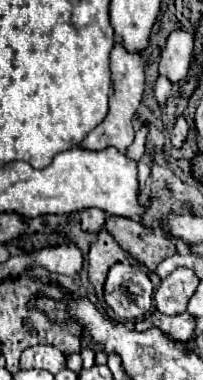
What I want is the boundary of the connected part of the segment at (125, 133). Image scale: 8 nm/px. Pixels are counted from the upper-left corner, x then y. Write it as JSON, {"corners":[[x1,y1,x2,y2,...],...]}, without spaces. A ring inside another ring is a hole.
{"corners":[[117,42,113,52,110,54,111,91,109,92,109,114,107,118,93,128,83,140,81,148,85,150,105,150,109,146,115,146,119,152,127,152,127,148,133,144,135,138,135,128,133,128,133,118,137,112,137,106,143,96,145,88,145,74,143,74,143,60,137,54,125,52,123,44]]}

